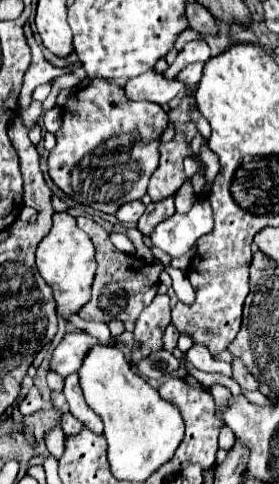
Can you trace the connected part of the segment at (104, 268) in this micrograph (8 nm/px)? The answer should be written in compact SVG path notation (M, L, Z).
M77 217L77 227L81 227L81 231L85 231L93 245L95 245L95 259L97 259L97 271L95 271L95 281L93 281L93 293L91 293L91 301L85 303L85 307L81 307L79 317L85 321L111 321L111 319L121 319L125 321L137 321L139 313L145 309L145 305L149 305L153 301L153 297L157 295L157 287L159 287L159 273L161 273L161 265L151 265L143 259L137 259L135 255L127 255L121 253L113 247L113 243L109 241L109 233L95 221L87 219L87 217Z

